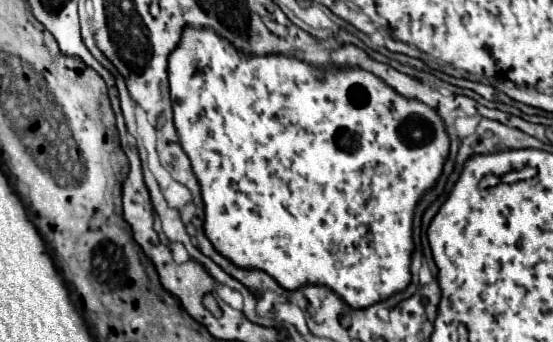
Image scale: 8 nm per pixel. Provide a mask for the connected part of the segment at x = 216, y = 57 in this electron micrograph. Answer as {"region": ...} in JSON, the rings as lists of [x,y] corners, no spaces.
{"region":[[[192,27],[184,29],[180,45],[172,51],[168,59],[168,77],[174,107],[174,125],[178,131],[180,145],[190,157],[192,169],[202,187],[202,199],[206,209],[204,231],[216,251],[220,251],[238,267],[266,271],[284,289],[298,289],[308,283],[316,285],[324,283],[340,297],[344,297],[344,301],[348,301],[348,305],[352,305],[354,309],[364,309],[376,301],[390,297],[396,291],[406,289],[406,285],[410,283],[410,253],[414,249],[412,243],[414,207],[420,195],[430,187],[434,187],[436,179],[442,173],[442,165],[444,159],[448,157],[450,147],[444,123],[432,107],[420,101],[400,97],[392,87],[384,85],[384,81],[380,81],[376,75],[364,69],[348,67],[322,71],[288,55],[248,57],[244,53],[236,53],[236,49],[228,45],[228,41],[224,41],[210,29],[192,29]]]}

